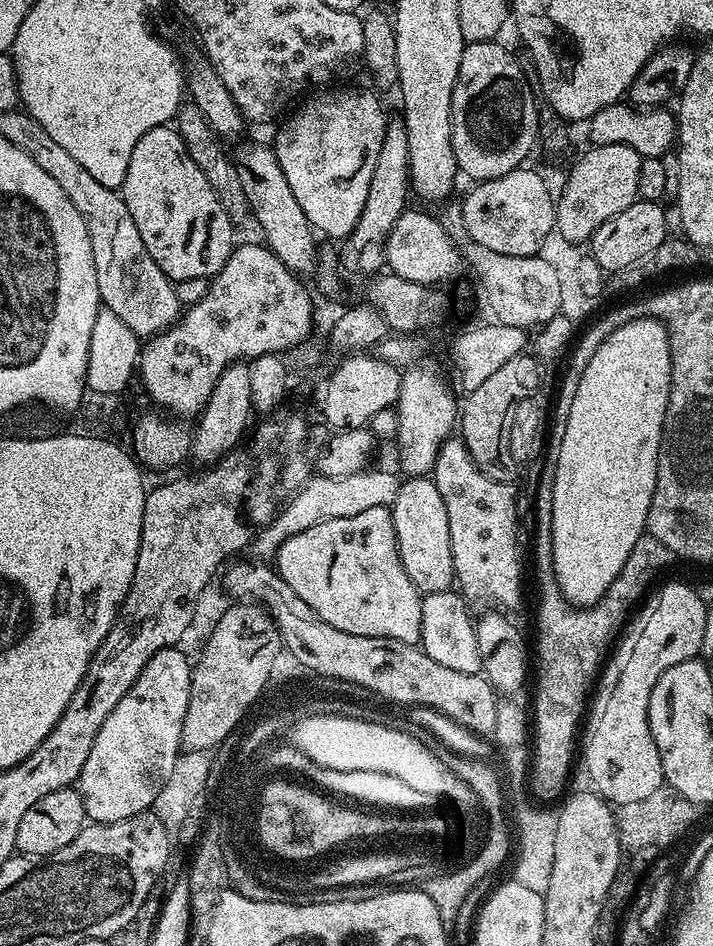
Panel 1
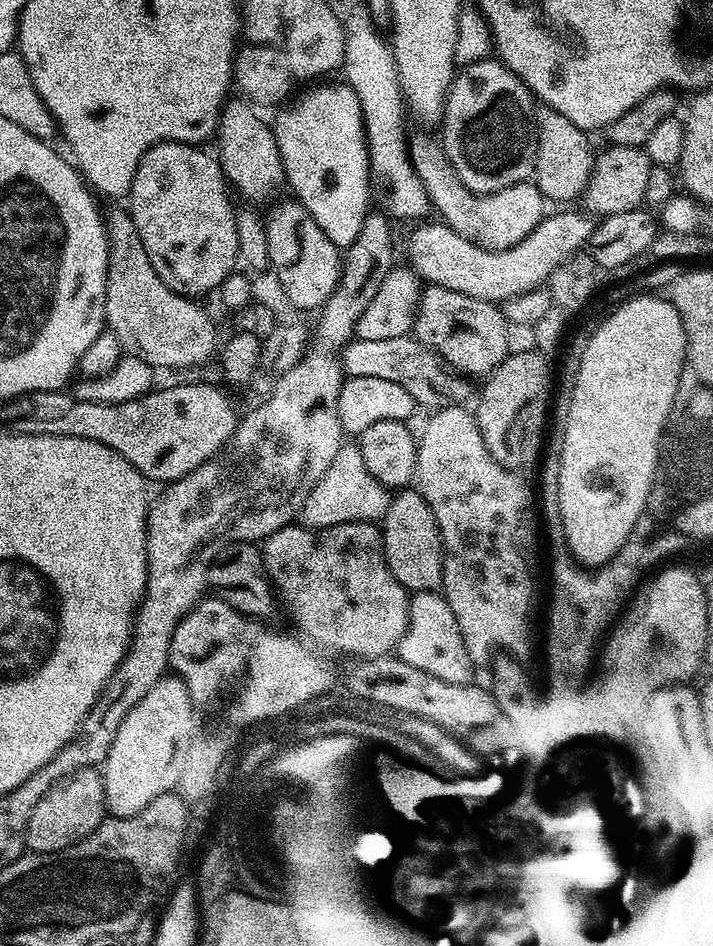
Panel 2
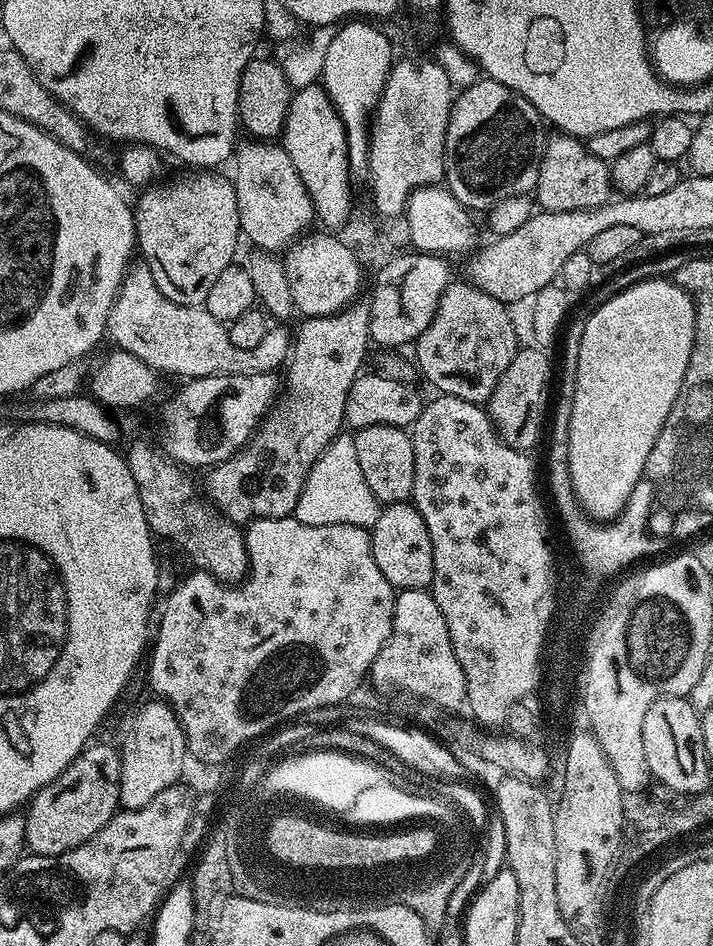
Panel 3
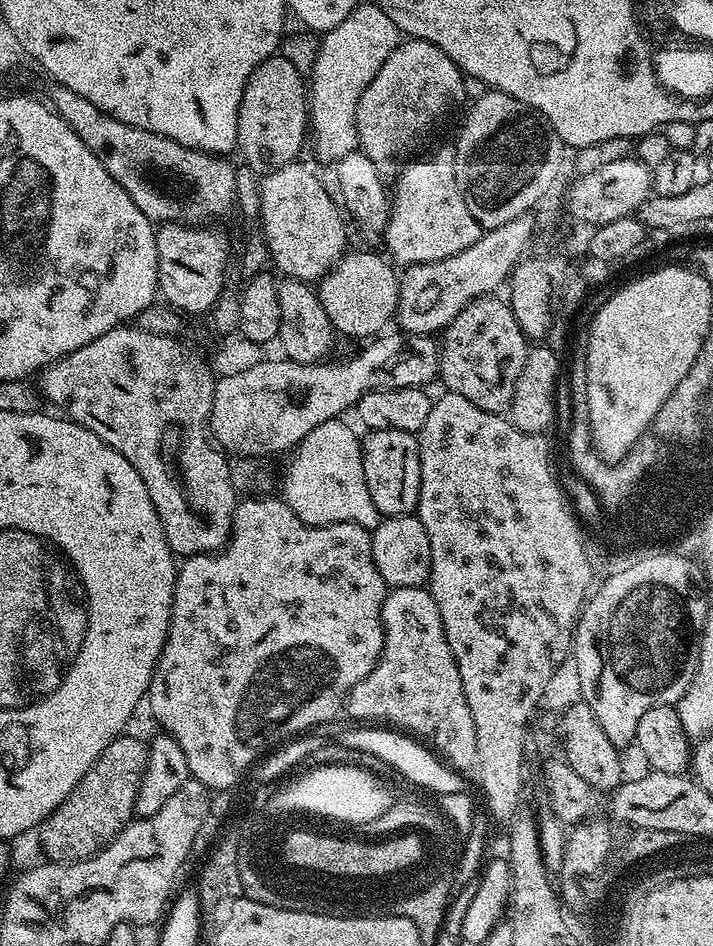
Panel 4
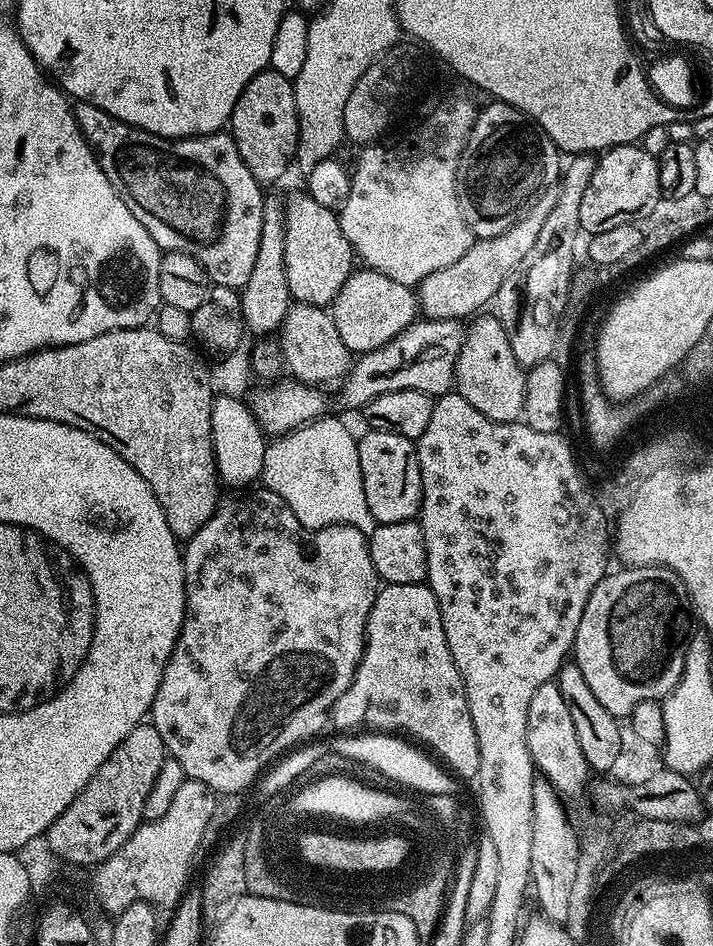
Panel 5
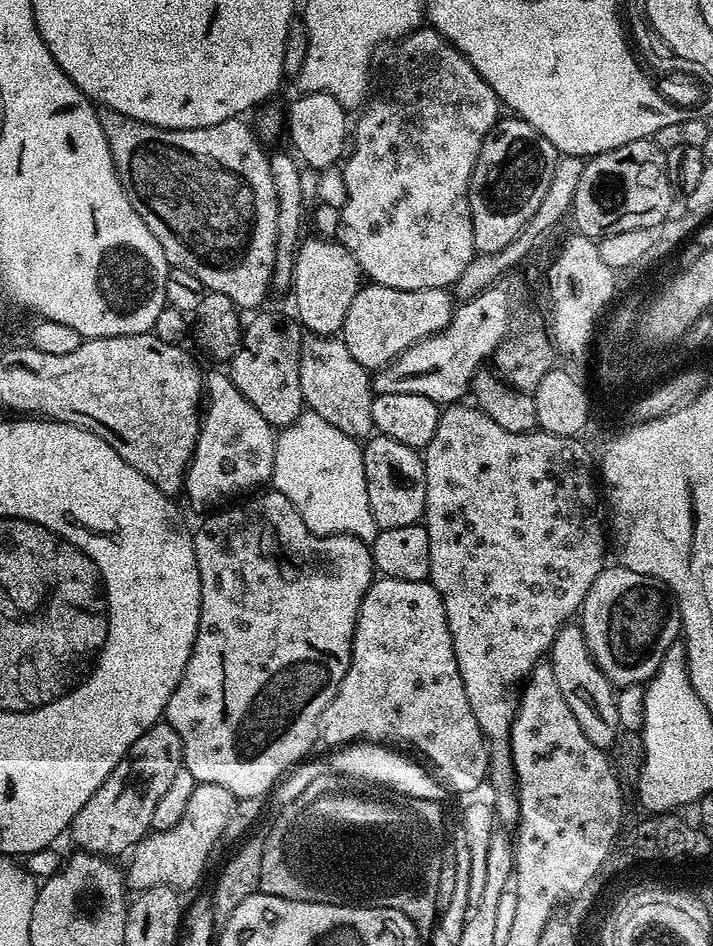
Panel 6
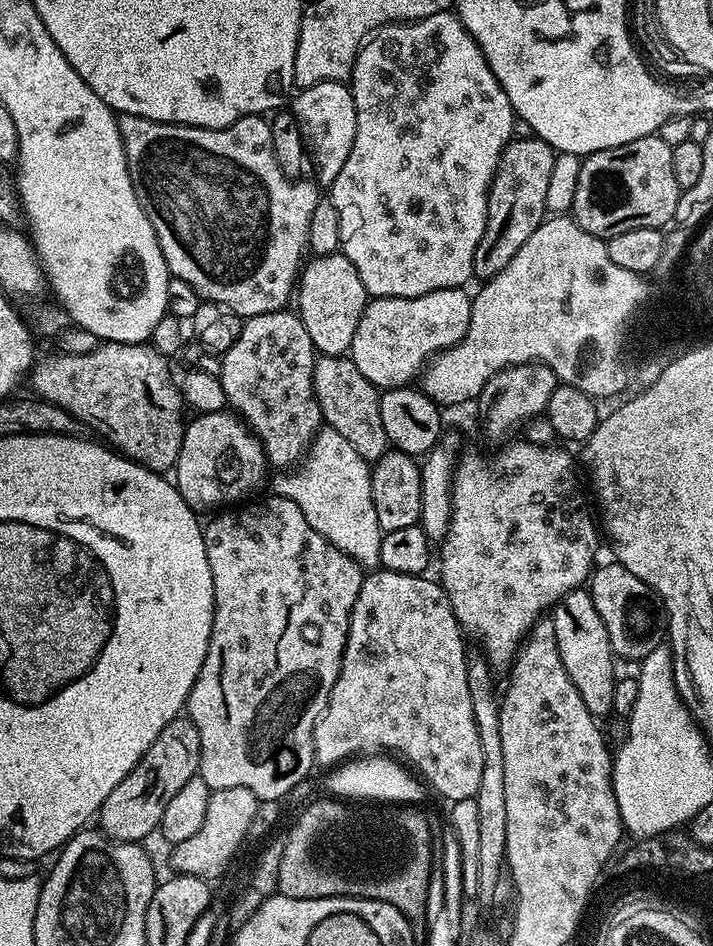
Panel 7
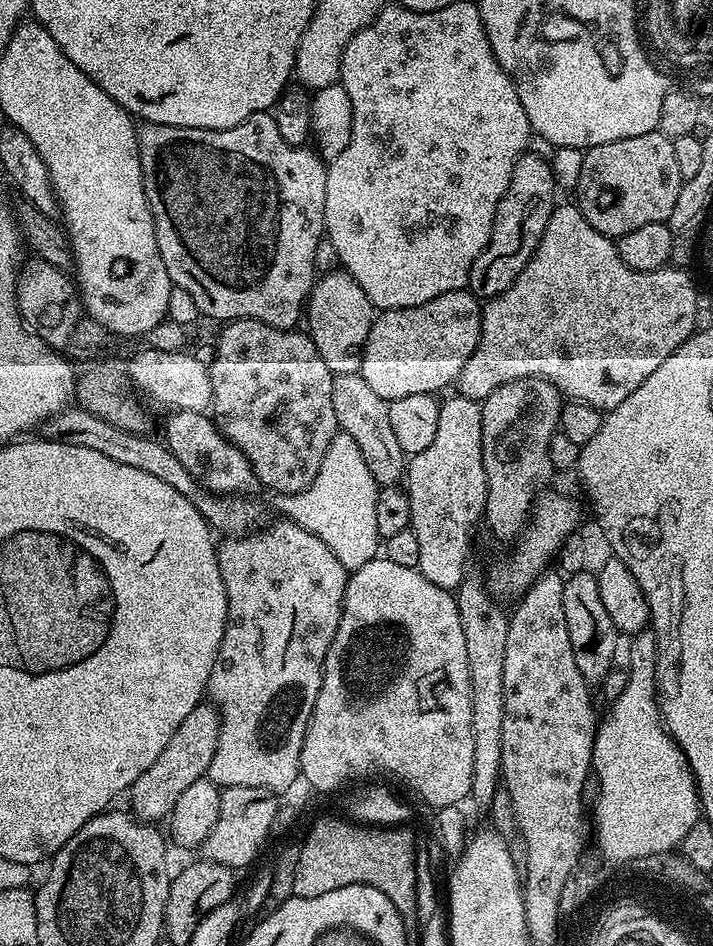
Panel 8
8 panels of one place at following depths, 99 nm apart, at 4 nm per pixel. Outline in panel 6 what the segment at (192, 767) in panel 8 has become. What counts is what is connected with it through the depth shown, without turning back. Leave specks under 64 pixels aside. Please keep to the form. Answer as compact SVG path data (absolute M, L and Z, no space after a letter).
M161 722L130 746L128 755L90 794L90 802L74 814L70 837L76 843L75 847L81 852L92 852L96 856L116 858L119 852L135 849L136 845L152 832L154 809L162 794L166 794L170 782L174 782L174 774L182 770L180 755L180 739L169 724Z

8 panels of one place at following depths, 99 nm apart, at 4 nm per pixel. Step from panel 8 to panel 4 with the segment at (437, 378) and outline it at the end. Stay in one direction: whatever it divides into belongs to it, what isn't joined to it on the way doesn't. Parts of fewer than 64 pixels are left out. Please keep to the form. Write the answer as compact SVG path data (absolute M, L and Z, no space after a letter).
M351 252L341 256L331 272L320 279L318 295L329 322L341 337L372 338L383 333L388 320L390 324L396 315L400 289L398 272L383 255L380 257L376 252Z

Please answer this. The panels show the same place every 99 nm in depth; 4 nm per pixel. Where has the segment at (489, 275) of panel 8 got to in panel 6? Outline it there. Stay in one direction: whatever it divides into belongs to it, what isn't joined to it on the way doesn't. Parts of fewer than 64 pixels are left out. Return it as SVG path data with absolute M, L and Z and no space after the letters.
M515 114L505 115L486 134L468 183L470 218L477 253L493 253L517 238L550 187L558 159L556 147L530 122Z

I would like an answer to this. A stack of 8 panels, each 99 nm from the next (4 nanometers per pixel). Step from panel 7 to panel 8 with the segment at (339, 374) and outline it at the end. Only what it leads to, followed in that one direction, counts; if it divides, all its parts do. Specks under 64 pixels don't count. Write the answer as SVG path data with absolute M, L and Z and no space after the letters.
M359 373L336 376L332 381L331 398L337 427L354 438L376 484L382 488L397 485L406 472L406 457L391 429L388 401L378 398Z

